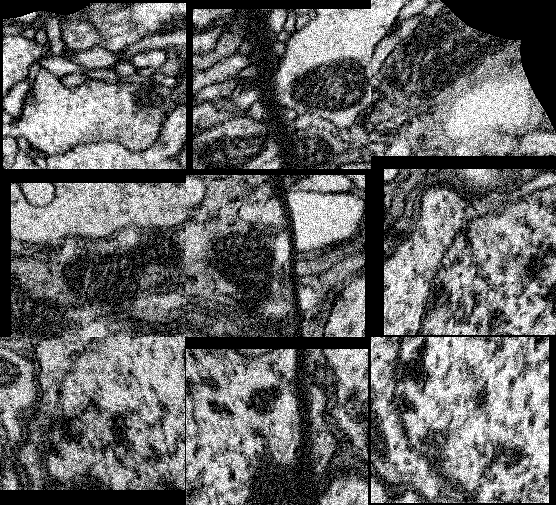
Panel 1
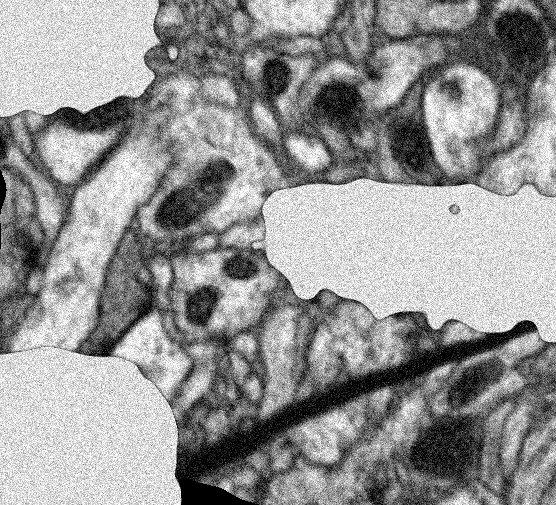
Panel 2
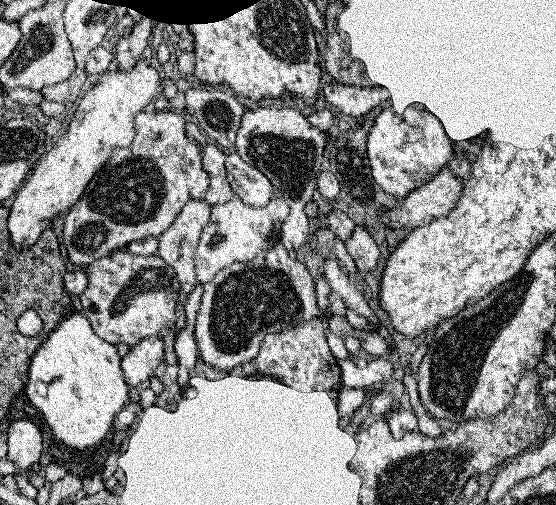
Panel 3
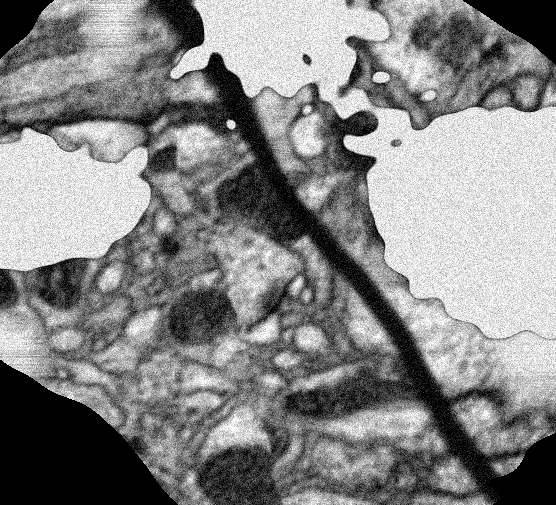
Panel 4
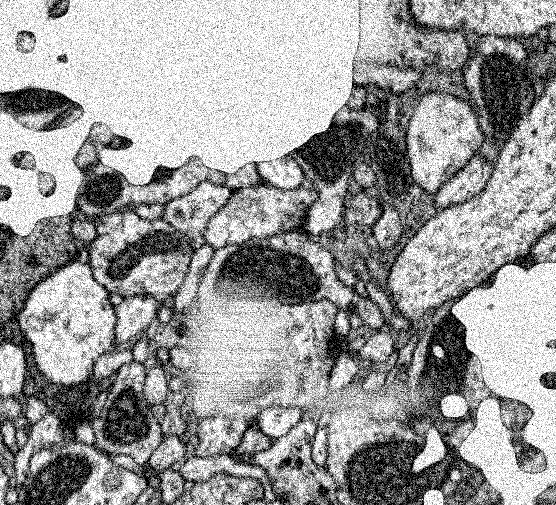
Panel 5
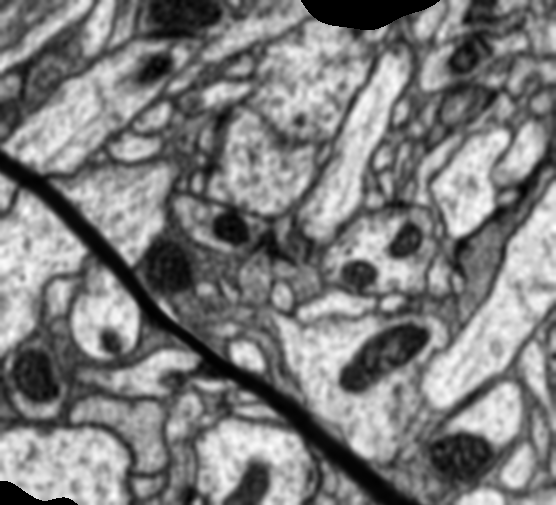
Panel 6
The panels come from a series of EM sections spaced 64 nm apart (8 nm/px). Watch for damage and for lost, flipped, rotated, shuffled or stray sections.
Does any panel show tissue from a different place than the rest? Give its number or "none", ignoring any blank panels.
1

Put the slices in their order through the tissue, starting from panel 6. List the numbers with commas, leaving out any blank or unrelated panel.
6, 2, 4, 5, 3

